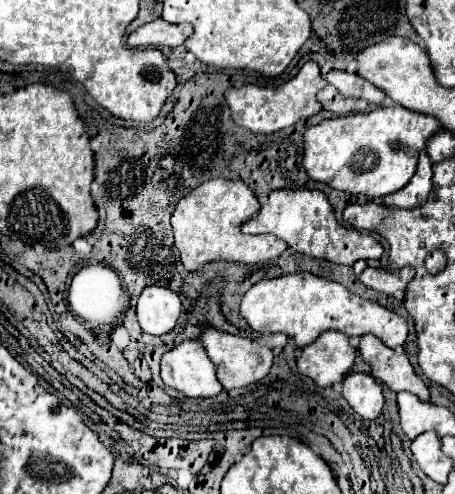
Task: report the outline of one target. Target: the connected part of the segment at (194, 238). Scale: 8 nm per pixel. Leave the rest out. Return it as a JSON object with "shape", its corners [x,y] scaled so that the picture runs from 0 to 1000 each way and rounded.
{"shape":[[[473,360],[429,381],[415,397],[398,401],[380,429],[376,457],[385,474],[385,498],[398,510],[398,530],[407,547],[433,551],[446,543],[446,534],[473,526],[569,534],[618,518],[631,506],[631,494],[609,478],[530,474],[530,457],[547,441],[565,437],[565,425],[574,425],[569,405],[560,401],[556,385],[530,364]]]}

